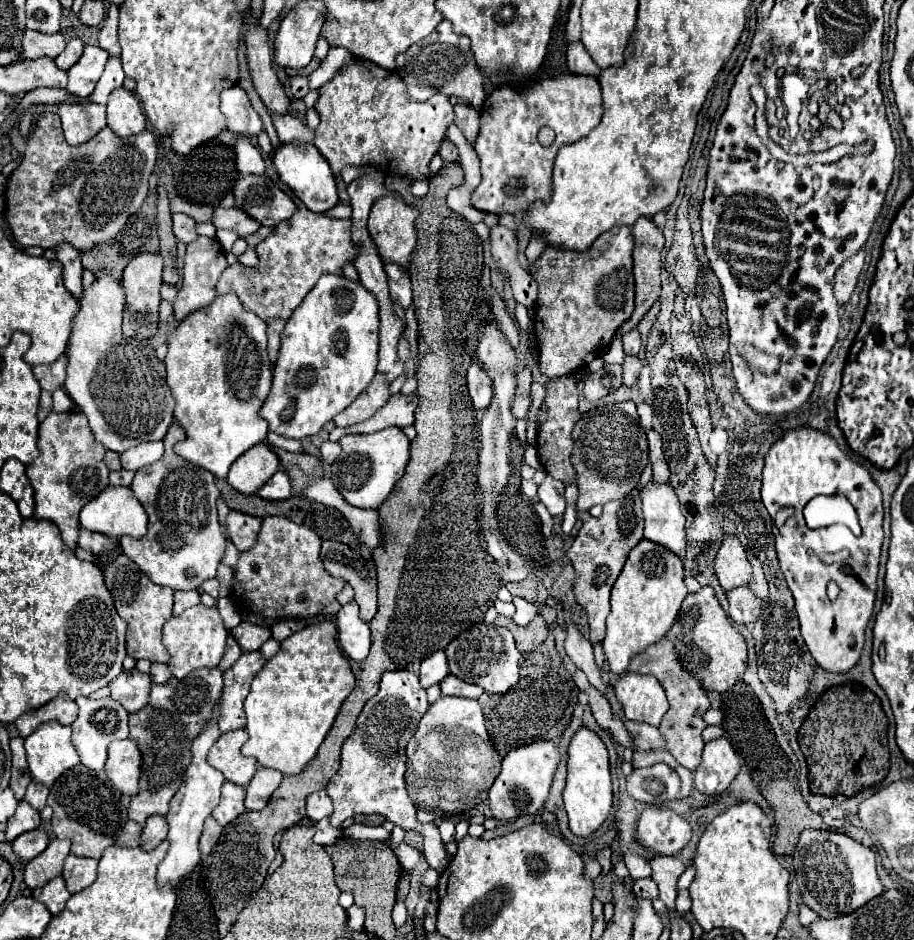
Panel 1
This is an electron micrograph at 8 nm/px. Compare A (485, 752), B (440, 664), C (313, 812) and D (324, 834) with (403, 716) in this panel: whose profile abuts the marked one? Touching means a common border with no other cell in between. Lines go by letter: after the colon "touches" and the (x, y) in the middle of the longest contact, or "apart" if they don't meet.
A: touches (405, 760)
B: touches (421, 683)
C: touches (330, 800)
D: touches (331, 824)

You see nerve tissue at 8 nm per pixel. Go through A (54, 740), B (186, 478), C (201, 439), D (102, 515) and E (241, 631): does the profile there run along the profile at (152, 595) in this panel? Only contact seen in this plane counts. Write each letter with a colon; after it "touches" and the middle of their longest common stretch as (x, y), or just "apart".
A: apart
B: touches (145, 574)
C: apart
D: apart
E: apart

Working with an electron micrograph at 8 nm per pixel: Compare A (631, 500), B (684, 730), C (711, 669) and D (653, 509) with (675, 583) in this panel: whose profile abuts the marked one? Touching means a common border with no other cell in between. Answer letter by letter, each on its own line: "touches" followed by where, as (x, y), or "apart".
A: touches (613, 586)
B: touches (643, 650)
C: touches (676, 615)
D: touches (661, 545)

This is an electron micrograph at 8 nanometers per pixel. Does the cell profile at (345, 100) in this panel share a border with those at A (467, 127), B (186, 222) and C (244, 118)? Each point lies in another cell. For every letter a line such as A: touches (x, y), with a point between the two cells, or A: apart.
A: touches (454, 114)
B: apart
C: apart

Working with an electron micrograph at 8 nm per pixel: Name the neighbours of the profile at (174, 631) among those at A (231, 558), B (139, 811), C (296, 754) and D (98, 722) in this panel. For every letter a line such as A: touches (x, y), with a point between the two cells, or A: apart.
A: apart
B: touches (192, 671)
C: apart
D: apart

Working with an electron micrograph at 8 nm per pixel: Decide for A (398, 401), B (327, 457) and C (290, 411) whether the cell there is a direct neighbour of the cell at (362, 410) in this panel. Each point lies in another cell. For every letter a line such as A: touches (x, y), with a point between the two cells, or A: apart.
A: touches (366, 419)
B: apart
C: touches (355, 398)

